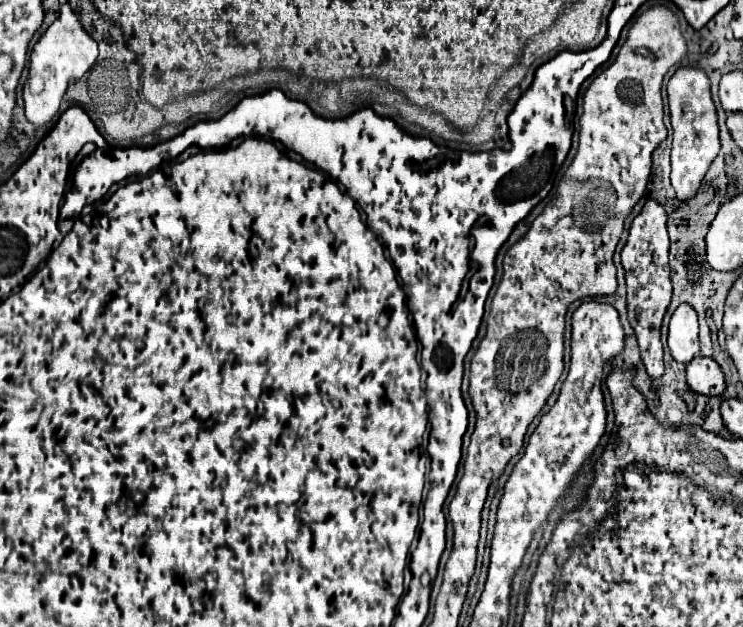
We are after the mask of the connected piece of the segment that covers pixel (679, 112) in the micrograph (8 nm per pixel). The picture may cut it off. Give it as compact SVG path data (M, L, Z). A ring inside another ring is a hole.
M678 67L668 83L668 103L672 115L674 143L672 143L672 173L670 181L680 201L688 201L696 195L710 163L718 155L718 117L710 95L710 81L702 69Z

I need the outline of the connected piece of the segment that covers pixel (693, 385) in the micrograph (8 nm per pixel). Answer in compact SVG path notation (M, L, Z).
M694 357L686 365L686 381L692 391L698 391L702 395L722 395L726 389L724 373L720 365L714 359L708 357Z

